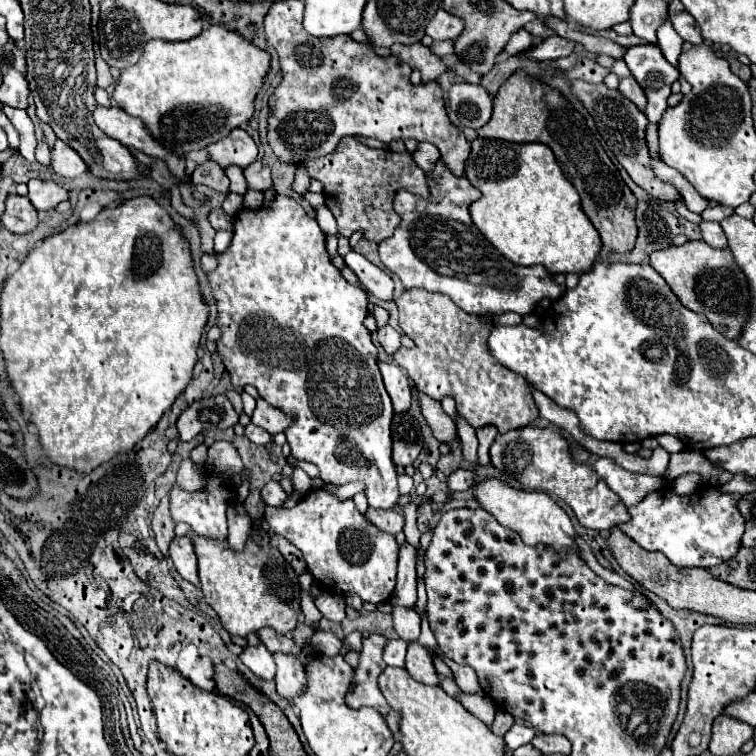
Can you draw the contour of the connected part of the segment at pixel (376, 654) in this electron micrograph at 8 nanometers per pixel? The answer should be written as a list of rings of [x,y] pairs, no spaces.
[[[372,634],[362,640],[360,660],[358,660],[358,668],[354,670],[352,686],[348,688],[348,694],[346,694],[346,704],[350,708],[362,708],[362,706],[376,708],[384,716],[390,732],[394,734],[394,740],[400,740],[400,730],[398,730],[400,716],[388,706],[376,682],[378,674],[386,668],[382,660],[384,644],[386,644],[386,636],[380,636],[380,634]]]

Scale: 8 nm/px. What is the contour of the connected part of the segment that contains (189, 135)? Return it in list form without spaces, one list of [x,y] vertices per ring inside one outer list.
[[[212,24],[202,30],[200,36],[186,42],[164,42],[150,40],[144,46],[140,60],[126,68],[114,88],[112,98],[128,114],[136,114],[152,138],[160,142],[168,152],[186,156],[192,150],[202,150],[212,142],[218,142],[234,128],[248,122],[254,114],[254,98],[262,88],[264,76],[270,70],[270,54],[252,46],[248,40],[238,36],[234,30],[224,28],[222,24]]]

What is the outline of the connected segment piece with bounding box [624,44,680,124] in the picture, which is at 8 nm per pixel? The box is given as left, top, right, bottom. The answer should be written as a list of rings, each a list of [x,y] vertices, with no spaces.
[[[642,44],[632,46],[624,54],[624,62],[628,64],[632,76],[642,86],[648,98],[648,106],[644,110],[650,124],[658,124],[660,116],[668,108],[668,96],[670,86],[674,80],[678,80],[680,72],[666,62],[660,48],[654,44]]]

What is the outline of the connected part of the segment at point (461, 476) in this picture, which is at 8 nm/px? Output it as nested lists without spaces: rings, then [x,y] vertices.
[[[456,470],[448,476],[448,488],[452,492],[466,492],[474,486],[474,482],[476,482],[476,476],[470,470]]]

